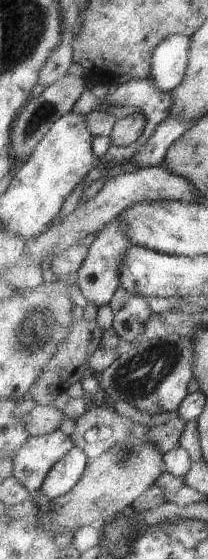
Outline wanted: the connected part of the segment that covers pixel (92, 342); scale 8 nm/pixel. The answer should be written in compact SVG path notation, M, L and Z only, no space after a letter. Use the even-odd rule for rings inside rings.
M81 319L77 322L74 321L69 337L62 343L58 352L54 355L54 359L46 365L42 376L37 380L37 383L34 383L34 387L30 389L28 397L39 406L51 406L54 397L67 391L69 385L79 383L81 379L91 372L90 359L101 347L101 339L103 339L103 330L96 320L85 321Z

